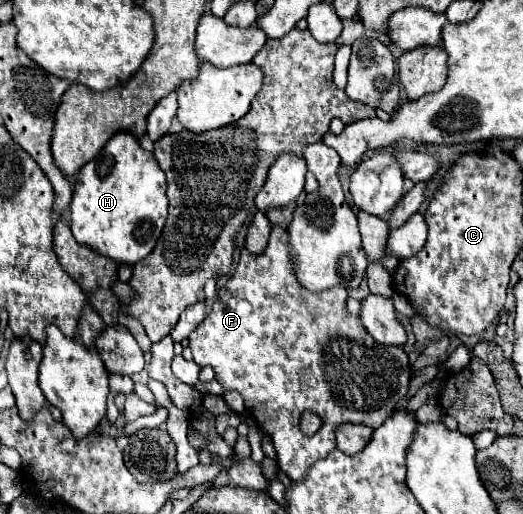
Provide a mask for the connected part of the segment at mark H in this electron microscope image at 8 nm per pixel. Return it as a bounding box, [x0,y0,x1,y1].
[70,132,168,264]

